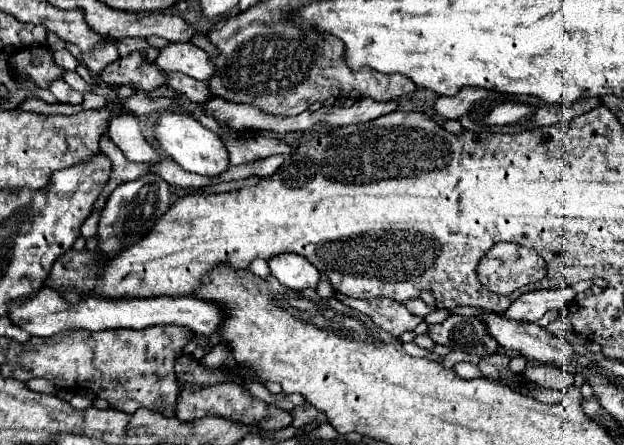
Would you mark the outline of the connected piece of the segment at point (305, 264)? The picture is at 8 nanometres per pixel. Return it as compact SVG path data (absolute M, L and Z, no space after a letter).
M280 254L268 260L272 274L278 278L280 284L292 290L316 290L320 282L320 272L302 256L298 254Z

